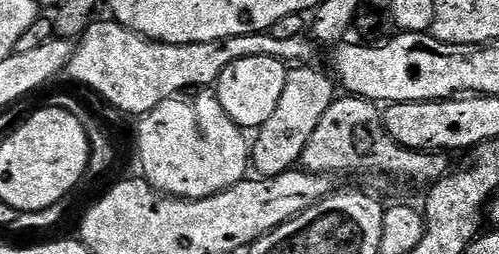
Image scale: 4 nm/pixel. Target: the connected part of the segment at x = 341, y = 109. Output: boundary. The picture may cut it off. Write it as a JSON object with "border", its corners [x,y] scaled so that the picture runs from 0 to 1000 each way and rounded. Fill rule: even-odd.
{"border":[[[705,378],[677,382],[655,425],[647,472],[639,472],[631,520],[623,520],[623,551],[615,559],[615,583],[607,583],[607,614],[601,650],[617,669],[621,685],[645,693],[677,693],[675,685],[782,685],[804,717],[830,717],[836,732],[858,740],[870,717],[878,717],[902,681],[904,650],[890,602],[854,598],[848,591],[818,591],[796,571],[794,551],[772,512],[766,437],[758,406],[737,402],[733,386],[711,386]]]}

